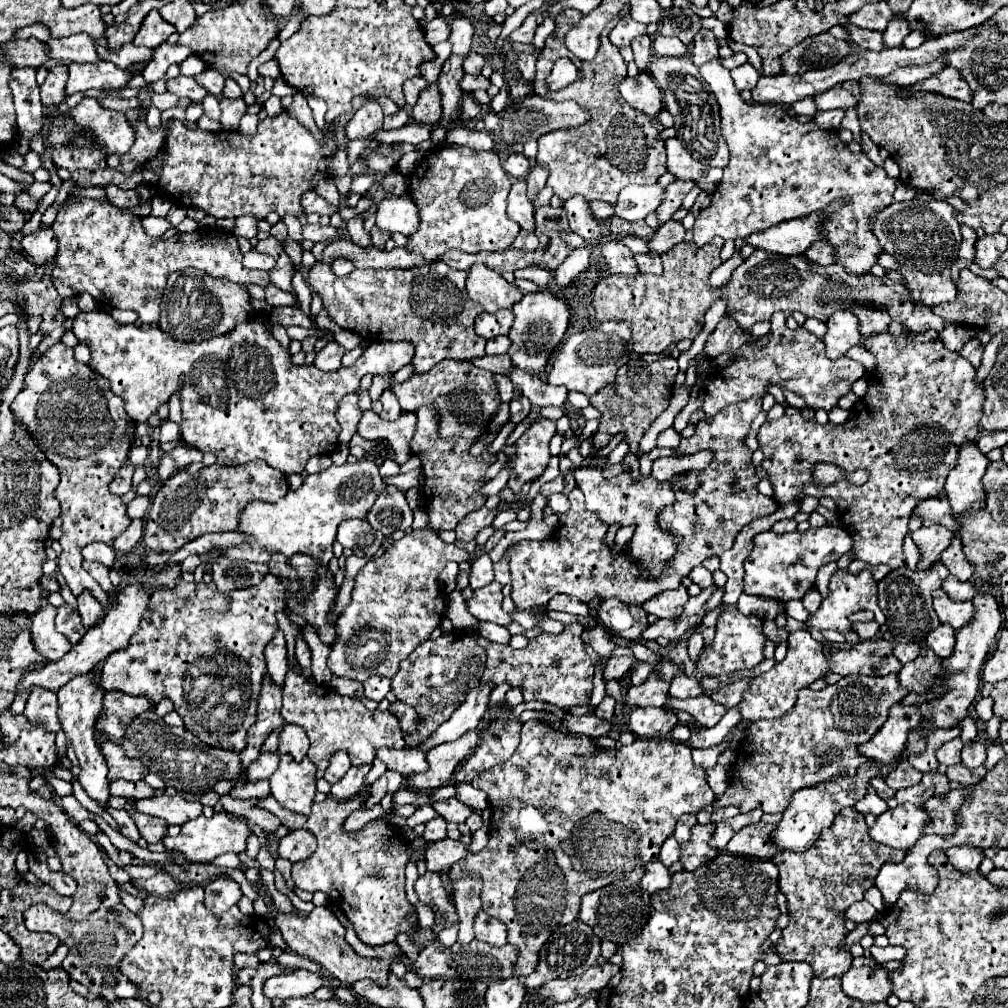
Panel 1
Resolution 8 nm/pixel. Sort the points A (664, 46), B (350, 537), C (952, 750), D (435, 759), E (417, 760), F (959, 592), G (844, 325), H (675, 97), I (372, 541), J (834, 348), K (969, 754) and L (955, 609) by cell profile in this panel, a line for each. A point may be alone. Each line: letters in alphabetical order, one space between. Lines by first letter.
A
B I
C
D
E
F
G J
H
K
L

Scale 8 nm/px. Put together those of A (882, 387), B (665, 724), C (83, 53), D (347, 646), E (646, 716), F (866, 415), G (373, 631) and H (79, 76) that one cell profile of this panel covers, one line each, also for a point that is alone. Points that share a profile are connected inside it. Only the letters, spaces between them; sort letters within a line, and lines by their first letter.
A F
B E
C
D G
H

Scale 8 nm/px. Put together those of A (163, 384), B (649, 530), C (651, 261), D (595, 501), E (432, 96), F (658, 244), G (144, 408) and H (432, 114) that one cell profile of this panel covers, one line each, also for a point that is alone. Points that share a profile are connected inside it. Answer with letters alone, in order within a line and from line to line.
A G
B D
C
E H
F

